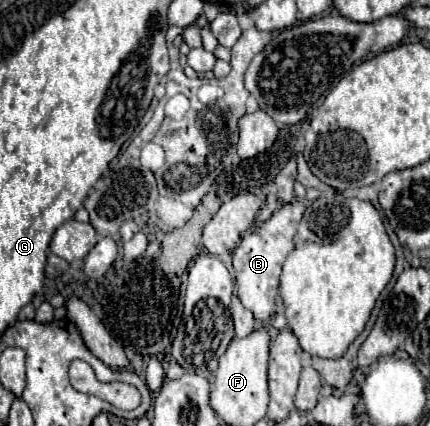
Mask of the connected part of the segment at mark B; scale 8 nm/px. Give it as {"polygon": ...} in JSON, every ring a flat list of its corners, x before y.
{"polygon":[[303,202,283,204,267,222,245,232,241,244,233,252,233,268,237,278,237,296,241,304,255,314,257,322,267,322,277,310,277,288,281,266,287,254,293,250,293,236,297,232,297,224,305,212]]}

